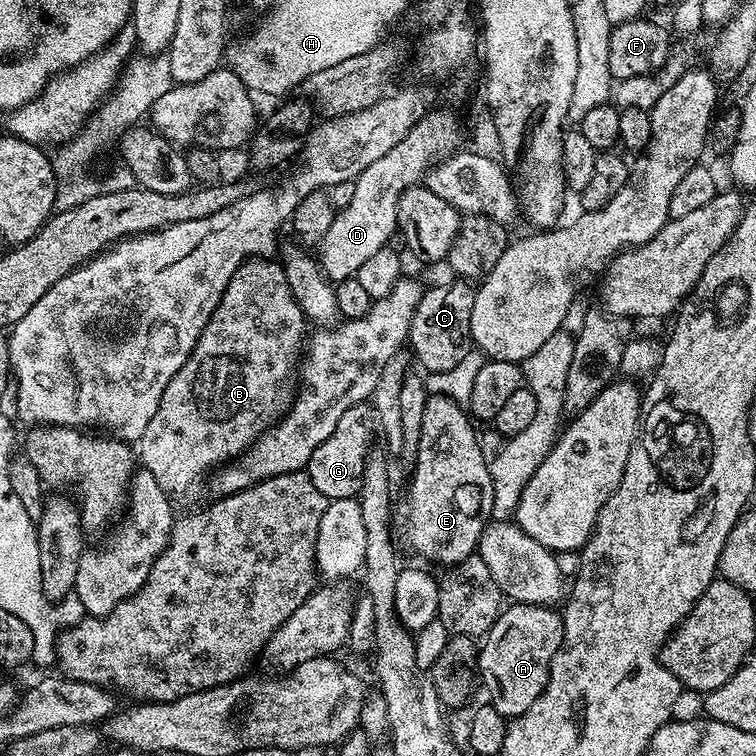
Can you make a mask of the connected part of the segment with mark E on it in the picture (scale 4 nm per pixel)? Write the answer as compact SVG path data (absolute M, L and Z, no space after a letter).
M433 395L428 399L422 426L424 431L417 443L414 459L416 469L412 472L408 497L404 500L404 536L418 555L425 556L436 564L451 566L462 562L479 549L482 530L492 520L494 486L488 469L490 460L487 455L484 457L484 452L480 449L480 440L476 437L477 425L470 419L469 413L446 396Z

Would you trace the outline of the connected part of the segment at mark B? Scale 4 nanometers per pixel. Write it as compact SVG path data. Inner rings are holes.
M253 258L245 260L242 266L238 266L238 270L234 270L234 278L230 278L230 282L210 318L210 322L206 322L206 330L202 330L198 342L194 346L190 358L186 358L182 370L178 370L178 374L174 374L174 378L170 378L170 386L166 386L166 390L158 402L158 411L155 412L154 418L150 418L150 426L146 426L146 434L142 434L138 441L138 447L140 447L140 452L138 448L139 463L154 474L158 486L162 486L162 490L168 493L169 497L177 498L176 496L182 495L183 492L190 491L204 475L207 477L213 470L219 469L221 466L243 456L248 451L249 444L253 444L263 432L267 432L280 419L286 408L284 387L287 386L288 379L291 376L293 379L298 368L298 361L302 356L302 349L306 344L304 327L306 327L304 312L298 306L298 302L290 290L288 276L284 273L283 263L272 258Z

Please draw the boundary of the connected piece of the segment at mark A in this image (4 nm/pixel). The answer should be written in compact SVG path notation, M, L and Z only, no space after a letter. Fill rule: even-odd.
M509 603L501 611L494 626L490 626L490 630L483 636L482 643L479 645L478 672L481 677L492 675L492 680L496 683L494 703L505 718L515 718L526 714L526 710L530 710L530 706L534 706L534 702L538 702L538 698L548 687L548 675L552 673L552 660L556 656L556 651L562 646L563 637L563 615L555 607L542 604Z

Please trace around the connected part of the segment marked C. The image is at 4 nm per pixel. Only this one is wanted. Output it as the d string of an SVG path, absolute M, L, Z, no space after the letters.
M460 278L451 282L425 291L408 331L407 343L416 347L417 362L431 374L453 370L470 351L470 312L474 310L476 288Z

